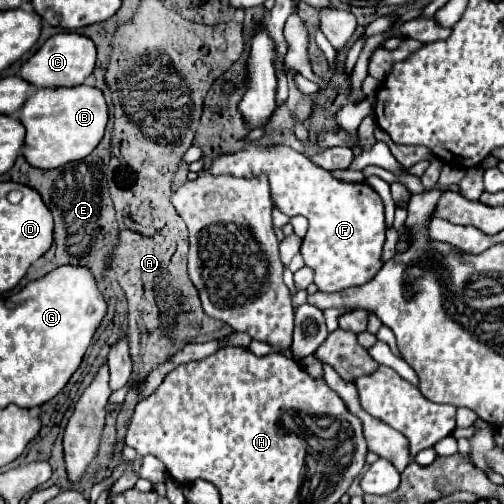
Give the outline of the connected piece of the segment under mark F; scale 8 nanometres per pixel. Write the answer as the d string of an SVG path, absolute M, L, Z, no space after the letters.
M249 147L239 153L223 155L217 157L211 165L213 175L233 175L233 177L243 177L243 179L253 179L265 175L271 187L271 199L273 205L289 217L294 215L305 215L309 221L309 231L303 239L301 245L301 255L305 265L315 269L313 282L319 291L343 291L347 287L357 287L365 285L375 277L375 261L383 261L383 245L385 245L385 209L381 197L367 187L365 183L343 183L337 181L329 175L329 171L317 167L311 163L303 153L297 153L291 147L269 147L269 149L259 149L259 147Z

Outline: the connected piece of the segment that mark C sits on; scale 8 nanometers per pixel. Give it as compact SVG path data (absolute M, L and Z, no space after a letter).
M57 33L49 37L35 55L31 55L19 69L19 77L29 81L35 87L73 87L85 83L93 73L97 63L95 43L79 33Z

